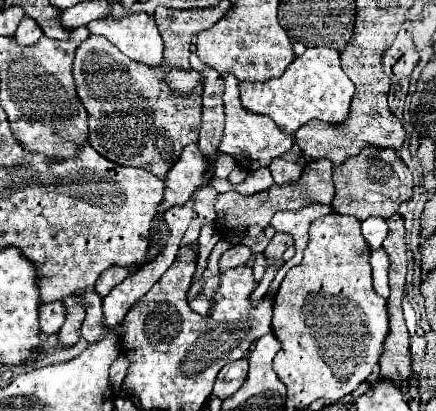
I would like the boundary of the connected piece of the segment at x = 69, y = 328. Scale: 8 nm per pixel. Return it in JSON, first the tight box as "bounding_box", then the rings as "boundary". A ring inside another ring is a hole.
{"bounding_box":[58,297,86,347],"boundary":[[[74,297],[64,299],[64,303],[66,303],[66,309],[68,309],[68,315],[66,315],[62,329],[58,331],[58,341],[60,341],[62,347],[74,347],[80,339],[80,327],[82,327],[86,313],[84,313],[80,301],[74,301]]]}

